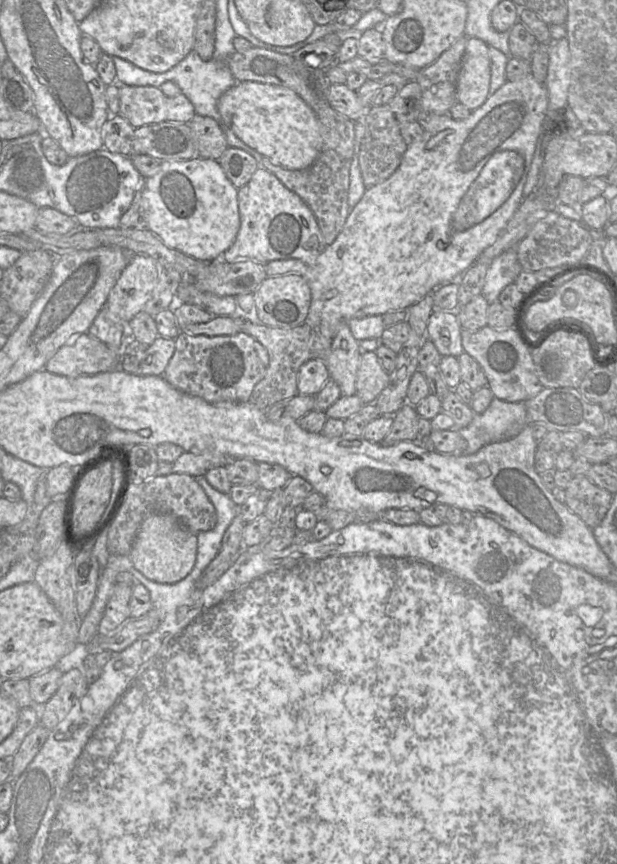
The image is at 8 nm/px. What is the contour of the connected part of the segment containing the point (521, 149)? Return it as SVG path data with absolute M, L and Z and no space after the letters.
M528 75L516 81L507 81L463 120L454 120L449 113L437 115L421 111L416 121L424 129L422 136L407 146L398 168L389 178L366 189L360 201L349 212L342 231L332 244L326 246L317 258L315 265L309 267L296 259L273 260L265 264L267 277L297 274L307 279L311 291L311 303L304 324L312 328L318 327L321 322L348 321L353 318L384 315L392 311L407 309L426 296L435 286L439 286L443 282L457 283L457 278L476 262L485 249L496 241L523 200L524 186L537 143L541 138L541 129L547 107L548 92L545 84L538 82L532 75Z

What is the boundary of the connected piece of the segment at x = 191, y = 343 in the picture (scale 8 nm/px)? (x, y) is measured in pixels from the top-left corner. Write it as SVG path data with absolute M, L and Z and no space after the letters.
M239 332L235 335L206 336L180 333L175 339L175 351L162 376L174 388L207 402L249 402L255 385L264 377L269 365L267 349L254 337Z

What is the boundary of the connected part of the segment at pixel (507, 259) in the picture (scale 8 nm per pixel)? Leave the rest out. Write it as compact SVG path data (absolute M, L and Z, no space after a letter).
M516 248L503 252L489 265L481 295L489 303L498 301L502 290L514 283L522 270Z

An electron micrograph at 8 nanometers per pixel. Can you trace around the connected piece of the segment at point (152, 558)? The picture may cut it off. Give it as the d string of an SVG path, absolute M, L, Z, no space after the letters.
M152 513L142 522L129 558L146 578L161 584L173 584L186 578L197 557L197 534L188 530L171 513Z

